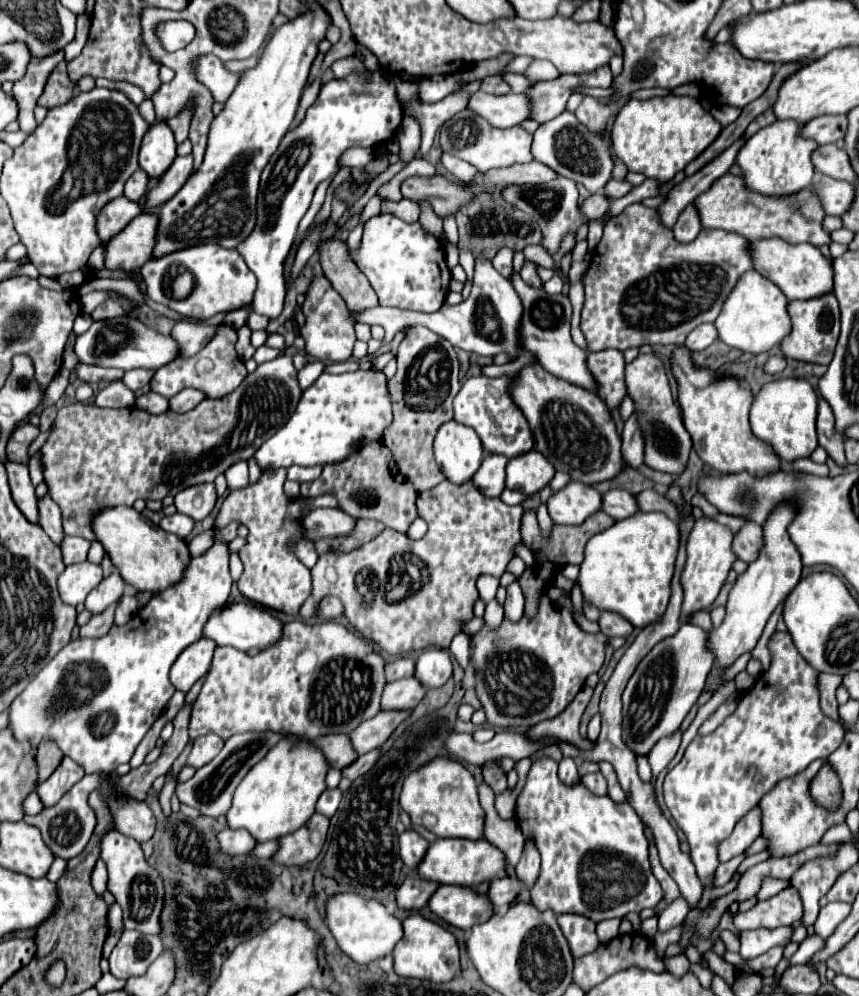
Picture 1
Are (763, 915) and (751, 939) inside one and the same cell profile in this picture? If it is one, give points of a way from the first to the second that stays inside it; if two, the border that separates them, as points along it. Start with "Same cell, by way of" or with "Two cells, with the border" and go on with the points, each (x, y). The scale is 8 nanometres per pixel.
Two cells, with the border (740, 932), (746, 930), (755, 930), (756, 928), (774, 929), (782, 926), (791, 927)

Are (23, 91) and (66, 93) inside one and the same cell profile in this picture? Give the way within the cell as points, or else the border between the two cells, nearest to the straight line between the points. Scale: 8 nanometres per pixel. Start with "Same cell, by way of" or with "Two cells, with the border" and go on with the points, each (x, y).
Two cells, with the border (37, 104), (38, 98), (40, 98), (40, 96), (42, 95), (44, 86), (46, 85), (47, 77), (50, 75), (50, 72), (60, 62), (65, 61)

